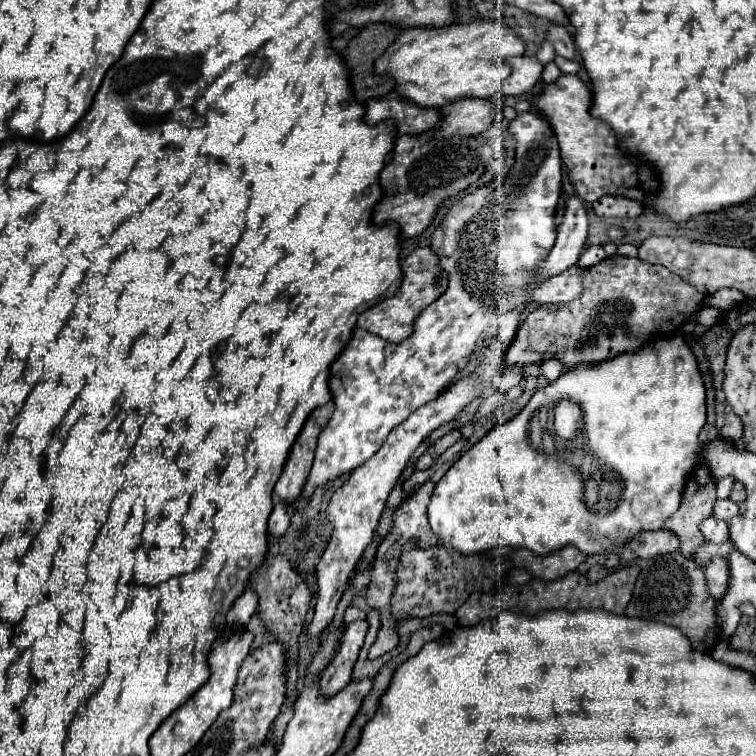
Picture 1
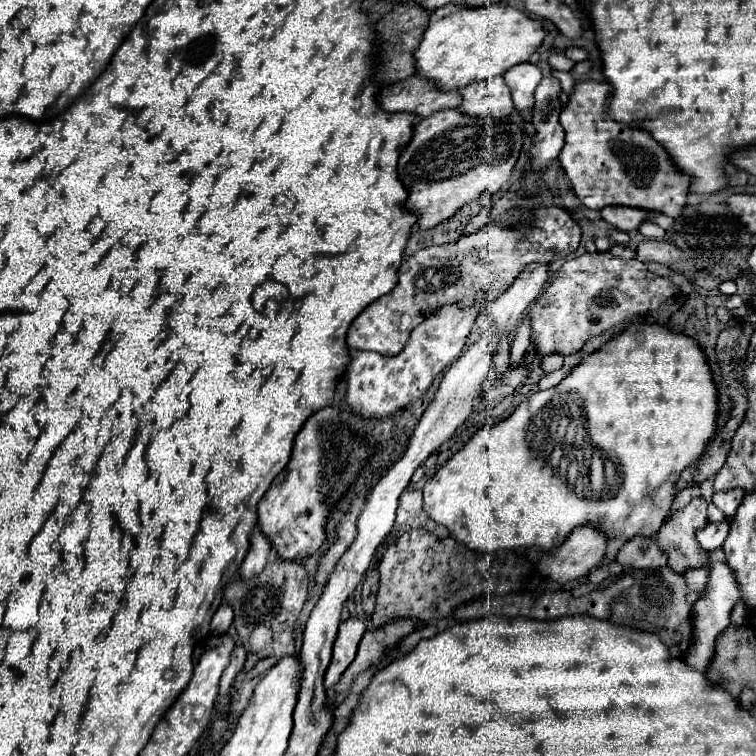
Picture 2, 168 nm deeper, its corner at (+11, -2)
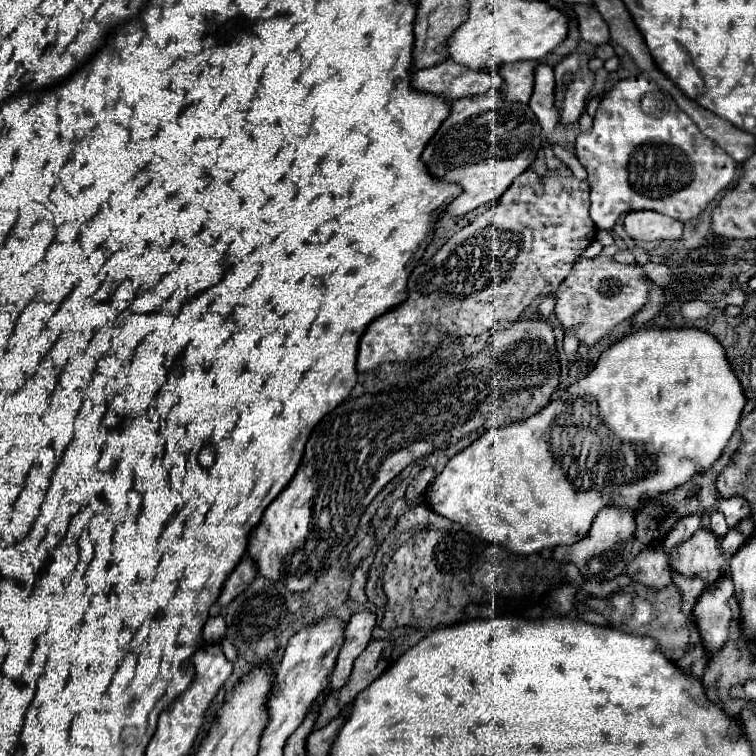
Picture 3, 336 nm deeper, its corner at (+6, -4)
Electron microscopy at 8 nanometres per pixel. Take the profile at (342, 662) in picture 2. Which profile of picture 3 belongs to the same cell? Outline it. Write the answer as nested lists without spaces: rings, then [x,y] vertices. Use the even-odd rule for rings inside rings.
[[[368,611],[354,613],[350,617],[350,621],[346,623],[344,643],[342,643],[340,653],[338,653],[332,677],[330,677],[330,687],[332,689],[340,689],[348,681],[354,661],[358,659],[358,655],[366,649],[366,645],[370,641],[374,623],[376,623],[376,615],[368,613]]]

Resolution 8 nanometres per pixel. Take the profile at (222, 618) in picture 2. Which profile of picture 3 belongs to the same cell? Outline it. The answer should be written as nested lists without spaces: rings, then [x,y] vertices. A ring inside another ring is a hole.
[[[214,615],[204,625],[204,639],[208,643],[218,643],[226,635],[226,621],[222,615]]]

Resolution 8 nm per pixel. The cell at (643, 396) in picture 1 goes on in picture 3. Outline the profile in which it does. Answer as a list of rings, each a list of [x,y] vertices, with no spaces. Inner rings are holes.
[[[654,327],[640,329],[632,335],[622,337],[612,347],[602,351],[602,355],[596,361],[596,365],[592,367],[592,371],[584,379],[570,385],[562,393],[562,397],[552,399],[546,407],[542,407],[540,413],[534,413],[532,417],[528,417],[524,421],[516,421],[506,427],[492,428],[484,435],[480,435],[464,451],[454,455],[446,463],[444,471],[428,485],[428,489],[426,489],[428,505],[438,515],[442,515],[454,523],[460,523],[466,533],[470,533],[474,537],[482,537],[486,541],[494,541],[512,553],[528,555],[528,553],[536,553],[540,549],[552,549],[562,543],[572,545],[574,541],[580,541],[588,533],[596,513],[602,507],[622,507],[622,509],[636,511],[642,501],[656,497],[660,493],[668,493],[670,489],[676,489],[678,485],[684,485],[686,481],[690,481],[690,477],[708,471],[714,465],[714,461],[722,455],[734,429],[738,427],[744,403],[746,403],[746,399],[744,399],[744,393],[740,387],[740,381],[732,373],[722,345],[710,333],[704,333],[700,329],[654,329]],[[600,469],[602,469],[602,491],[598,485]],[[620,493],[632,493],[632,499],[626,499],[626,495],[620,495]]]

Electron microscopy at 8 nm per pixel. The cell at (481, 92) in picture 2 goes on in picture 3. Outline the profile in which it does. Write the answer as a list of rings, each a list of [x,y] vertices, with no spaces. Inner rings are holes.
[[[518,61],[514,65],[504,65],[500,69],[500,77],[504,79],[502,93],[506,101],[528,103],[534,85],[534,77],[532,77],[534,65],[538,65],[538,61]]]

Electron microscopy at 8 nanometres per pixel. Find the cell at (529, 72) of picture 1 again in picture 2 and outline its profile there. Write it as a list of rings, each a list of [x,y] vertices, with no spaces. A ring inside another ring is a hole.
[[[519,63],[519,65],[511,67],[503,77],[511,89],[511,97],[513,97],[515,107],[521,111],[525,111],[525,109],[531,111],[535,105],[533,93],[543,77],[539,67],[533,63]]]

